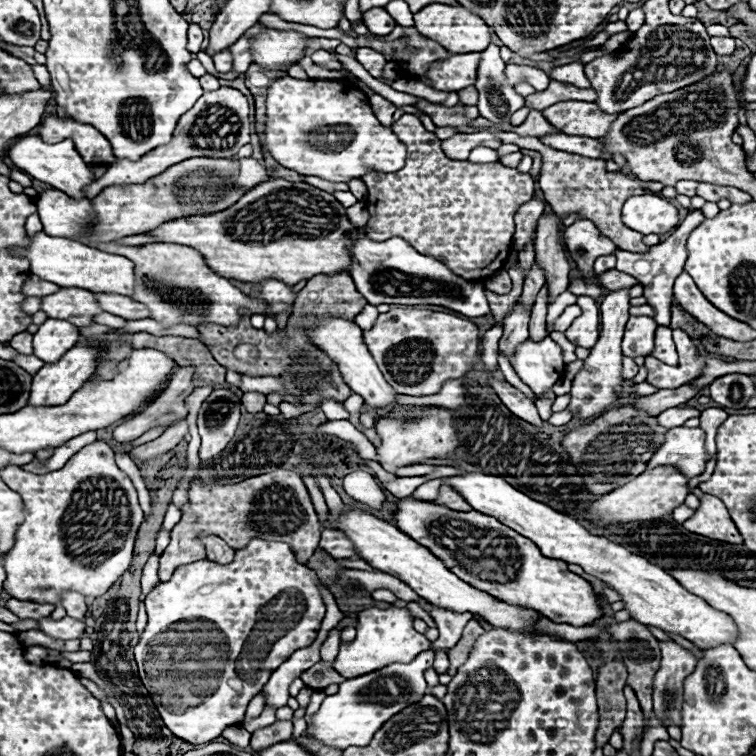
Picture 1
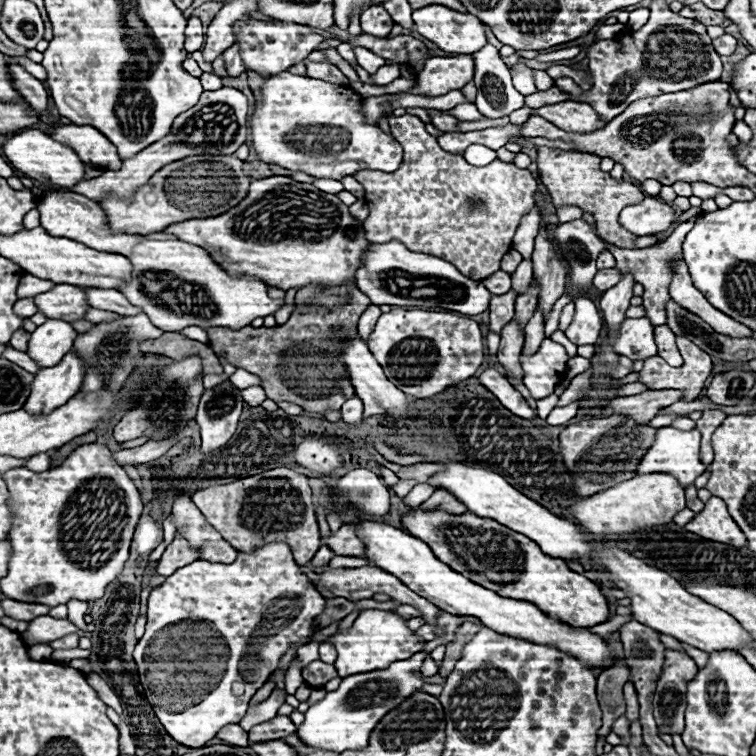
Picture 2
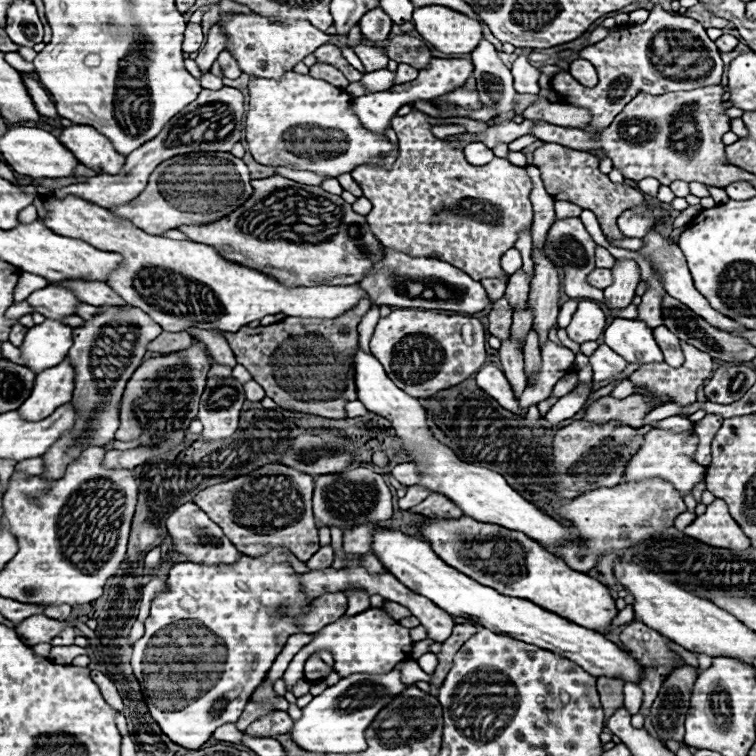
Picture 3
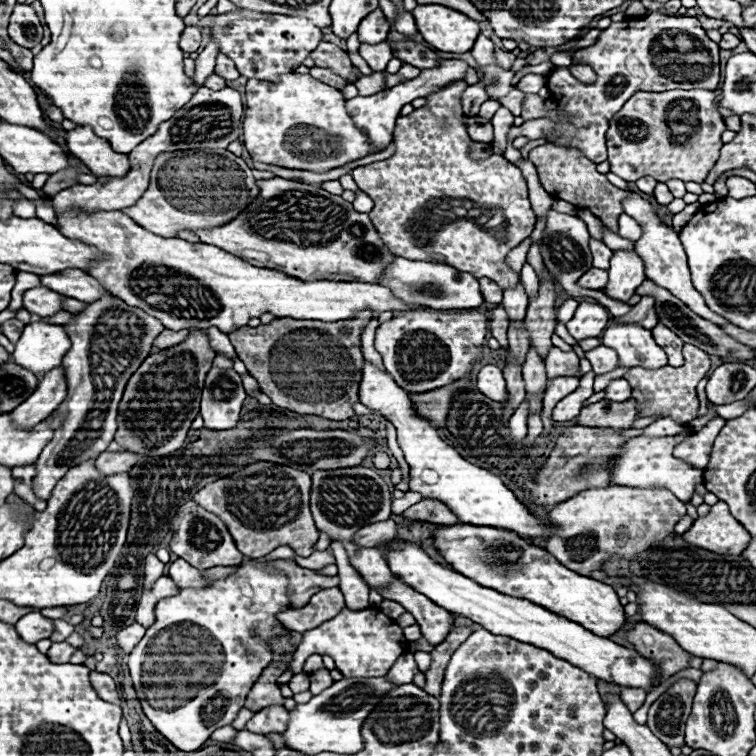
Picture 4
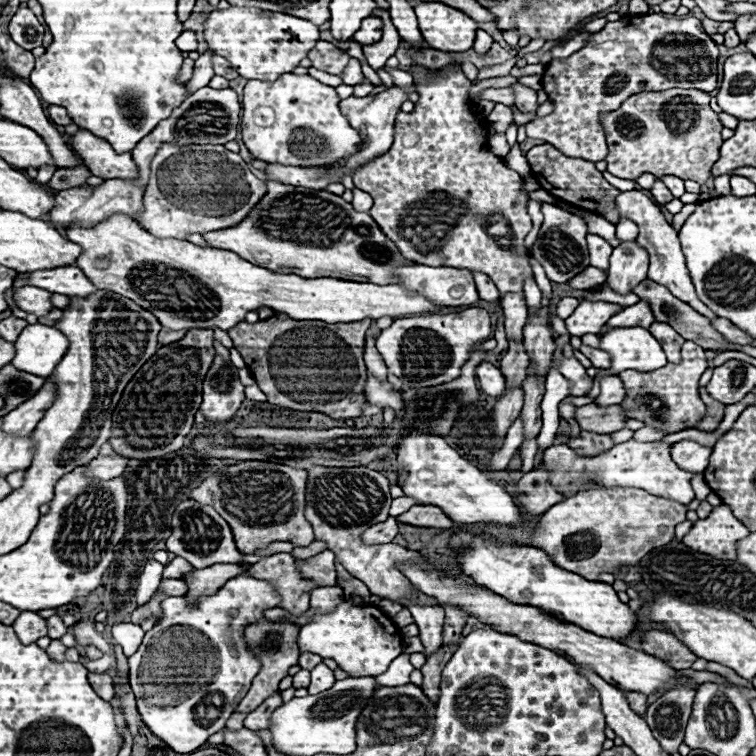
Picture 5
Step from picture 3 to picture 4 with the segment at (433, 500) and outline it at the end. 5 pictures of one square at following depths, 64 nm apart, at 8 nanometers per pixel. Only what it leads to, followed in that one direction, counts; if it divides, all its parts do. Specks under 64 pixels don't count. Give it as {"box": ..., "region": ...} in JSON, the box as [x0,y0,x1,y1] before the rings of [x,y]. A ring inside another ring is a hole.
{"box":[402,498,458,526],"region":[[[424,498],[422,502],[410,506],[402,516],[422,522],[432,522],[432,524],[442,524],[442,526],[458,522],[458,516],[446,504],[436,502],[434,498]]]}

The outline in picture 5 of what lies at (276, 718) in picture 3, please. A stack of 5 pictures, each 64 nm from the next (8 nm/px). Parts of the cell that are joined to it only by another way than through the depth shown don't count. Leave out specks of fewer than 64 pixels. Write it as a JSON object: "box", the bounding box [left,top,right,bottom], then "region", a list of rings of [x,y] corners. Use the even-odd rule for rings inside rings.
{"box":[244,694,282,730],"region":[[[274,694],[274,696],[270,696],[262,706],[258,706],[254,712],[250,712],[248,716],[246,716],[246,720],[244,720],[244,726],[248,728],[248,730],[266,730],[266,728],[270,728],[270,718],[272,718],[272,712],[278,708],[282,704],[282,698],[280,698],[280,694]]]}

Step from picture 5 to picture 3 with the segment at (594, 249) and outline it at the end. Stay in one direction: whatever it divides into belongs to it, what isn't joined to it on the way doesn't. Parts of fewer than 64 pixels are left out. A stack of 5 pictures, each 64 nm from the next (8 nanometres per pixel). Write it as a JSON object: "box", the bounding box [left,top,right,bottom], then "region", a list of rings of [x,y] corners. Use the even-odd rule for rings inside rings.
{"box":[596,246,616,268],"region":[[[602,246],[596,248],[596,266],[598,268],[610,268],[610,266],[614,266],[614,262],[616,262],[616,258],[606,248],[602,248]]]}

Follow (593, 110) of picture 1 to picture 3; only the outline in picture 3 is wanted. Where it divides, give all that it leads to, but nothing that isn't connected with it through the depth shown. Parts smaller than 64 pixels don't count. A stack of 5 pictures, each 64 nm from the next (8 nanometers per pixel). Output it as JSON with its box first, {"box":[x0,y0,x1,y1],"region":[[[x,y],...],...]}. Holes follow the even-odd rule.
{"box":[524,100,590,130],"region":[[[538,100],[536,104],[528,106],[524,110],[524,118],[526,120],[544,120],[554,126],[578,128],[578,130],[584,130],[586,126],[590,126],[590,110],[582,110],[578,106],[560,104],[560,102],[552,104],[546,100]]]}

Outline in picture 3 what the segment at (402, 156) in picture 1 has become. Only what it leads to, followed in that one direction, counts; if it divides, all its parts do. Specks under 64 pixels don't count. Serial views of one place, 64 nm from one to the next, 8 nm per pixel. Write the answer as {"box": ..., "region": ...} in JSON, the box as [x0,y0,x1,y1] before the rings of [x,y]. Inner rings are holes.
{"box":[246,72,398,178],"region":[[[286,72],[280,80],[270,80],[270,78],[250,80],[248,90],[250,90],[250,110],[246,116],[246,140],[252,156],[260,164],[286,166],[294,170],[310,170],[318,176],[338,178],[340,174],[352,172],[356,166],[362,166],[362,164],[390,170],[398,158],[396,144],[390,144],[382,134],[374,134],[358,122],[358,116],[352,114],[350,110],[352,96],[342,88],[336,88],[312,76]]]}

